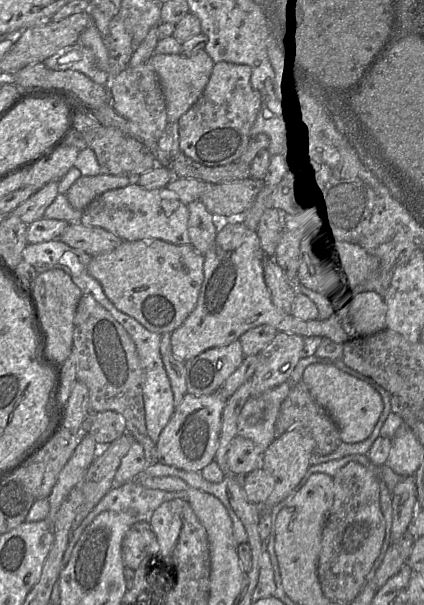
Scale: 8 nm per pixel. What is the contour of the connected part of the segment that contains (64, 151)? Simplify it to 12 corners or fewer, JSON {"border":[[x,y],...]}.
{"border":[[67,144],[29,170],[25,186],[39,190],[75,166],[79,149]]}

